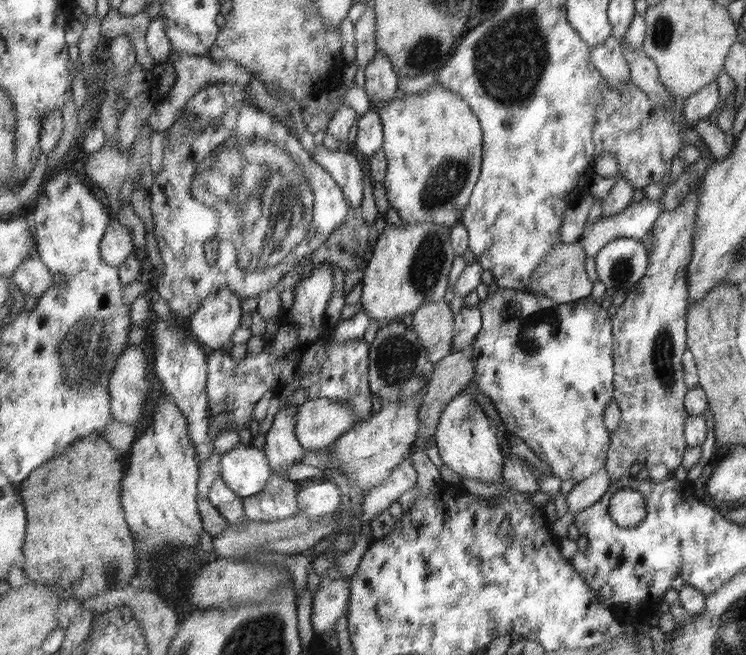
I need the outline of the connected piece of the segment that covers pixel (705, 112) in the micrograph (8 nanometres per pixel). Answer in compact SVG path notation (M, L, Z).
M712 82L683 100L685 118L694 126L697 122L709 118L721 106L721 102L719 84Z

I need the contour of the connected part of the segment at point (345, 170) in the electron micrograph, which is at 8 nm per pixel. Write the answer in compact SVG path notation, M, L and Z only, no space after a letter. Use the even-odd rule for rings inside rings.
M322 144L315 145L313 158L331 174L331 177L334 177L339 187L343 189L351 213L355 212L355 208L361 207L365 172L359 158L353 156L348 147L331 151Z

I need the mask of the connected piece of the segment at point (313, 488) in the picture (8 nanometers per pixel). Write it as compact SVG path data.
M325 478L304 481L297 495L298 514L313 520L323 519L341 506L341 490Z

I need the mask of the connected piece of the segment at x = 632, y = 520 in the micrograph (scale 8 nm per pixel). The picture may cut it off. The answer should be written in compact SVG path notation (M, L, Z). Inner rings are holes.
M632 488L614 489L608 507L610 517L623 528L635 528L647 516L646 496Z

